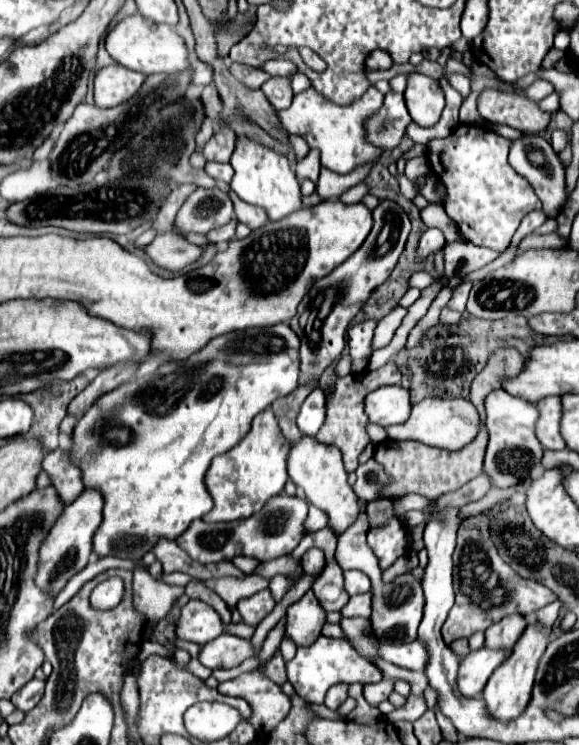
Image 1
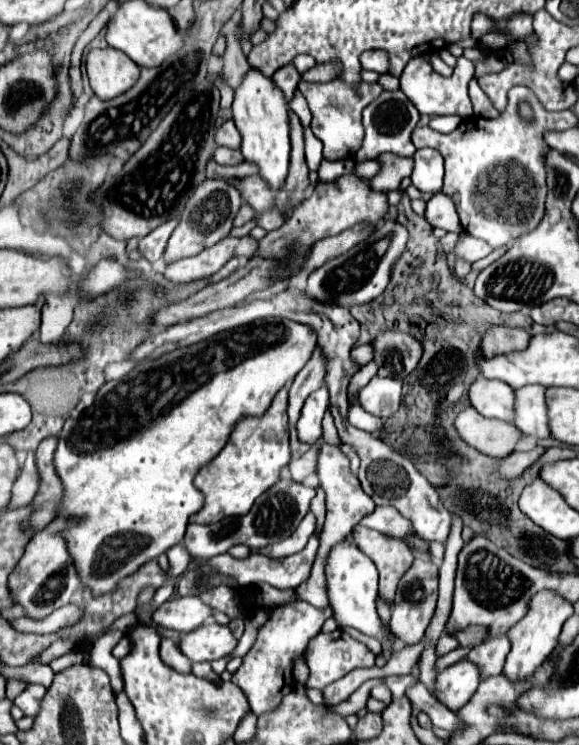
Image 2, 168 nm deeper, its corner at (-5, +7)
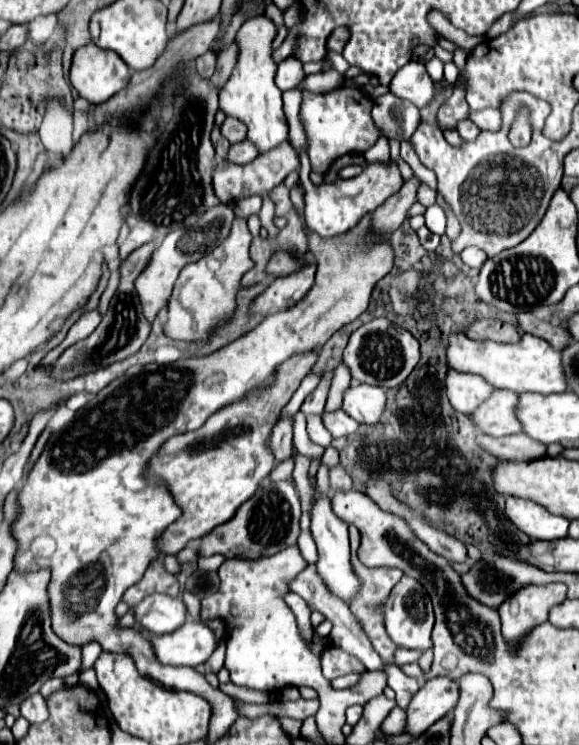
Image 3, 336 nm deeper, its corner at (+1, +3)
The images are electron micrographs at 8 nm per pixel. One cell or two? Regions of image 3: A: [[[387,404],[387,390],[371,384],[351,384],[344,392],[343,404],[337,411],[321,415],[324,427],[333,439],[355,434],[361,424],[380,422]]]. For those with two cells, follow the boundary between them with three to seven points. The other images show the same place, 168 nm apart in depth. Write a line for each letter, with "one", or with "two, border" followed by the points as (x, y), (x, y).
A: two, border (340, 408), (343, 408), (360, 424)

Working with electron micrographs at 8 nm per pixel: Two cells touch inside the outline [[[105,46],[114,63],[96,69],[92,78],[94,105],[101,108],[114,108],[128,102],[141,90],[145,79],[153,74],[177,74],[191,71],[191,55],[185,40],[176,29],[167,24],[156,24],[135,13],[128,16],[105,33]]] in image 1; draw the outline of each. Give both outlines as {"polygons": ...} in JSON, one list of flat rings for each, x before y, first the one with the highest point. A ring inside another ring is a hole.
{"polygons":[[[135,13,128,16,105,33,105,46,114,63,125,68,141,72,145,76,153,74,177,74,191,71,191,55,185,40,177,34,176,29,167,24,156,24]],[[113,63,101,69,97,68,92,78,93,104,106,109,128,102,141,90,147,77,119,63]]]}

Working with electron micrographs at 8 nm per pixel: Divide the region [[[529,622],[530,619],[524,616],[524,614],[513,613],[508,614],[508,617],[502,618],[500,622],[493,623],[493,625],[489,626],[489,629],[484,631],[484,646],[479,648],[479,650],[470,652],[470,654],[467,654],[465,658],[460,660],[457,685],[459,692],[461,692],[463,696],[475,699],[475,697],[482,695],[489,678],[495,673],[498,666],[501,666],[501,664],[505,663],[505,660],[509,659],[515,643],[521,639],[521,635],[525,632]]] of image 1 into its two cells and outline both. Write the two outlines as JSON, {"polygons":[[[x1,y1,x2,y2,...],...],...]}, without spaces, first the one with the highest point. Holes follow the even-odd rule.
{"polygons":[[[513,613,495,622,485,630,485,644,488,649,505,649,514,647,525,632,530,619,524,614]],[[483,646,460,660,457,685,463,696,475,699,482,695,483,689,498,666,509,659,513,647,488,649]]]}

